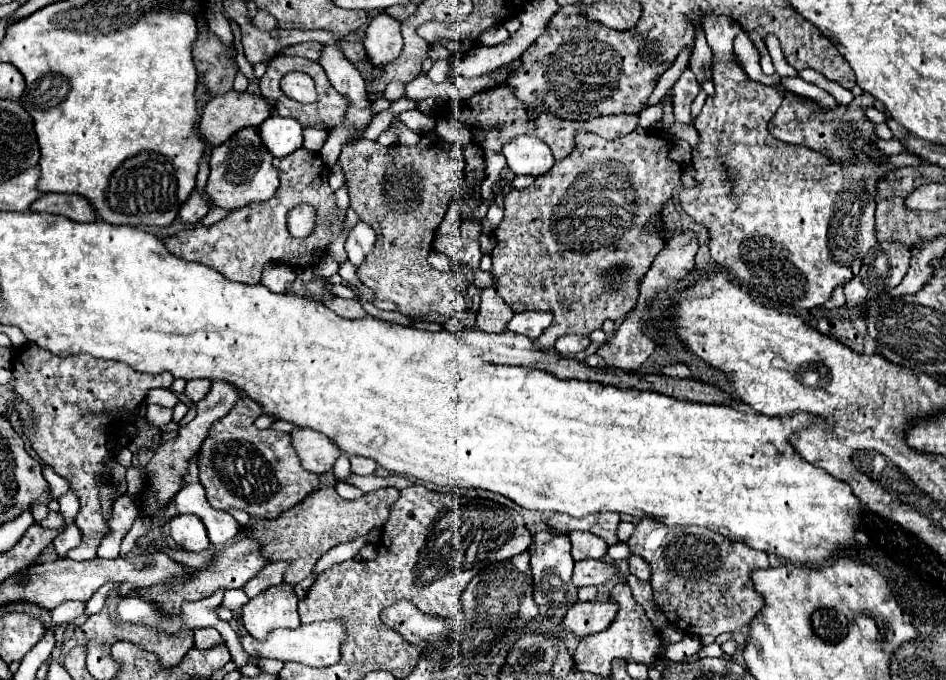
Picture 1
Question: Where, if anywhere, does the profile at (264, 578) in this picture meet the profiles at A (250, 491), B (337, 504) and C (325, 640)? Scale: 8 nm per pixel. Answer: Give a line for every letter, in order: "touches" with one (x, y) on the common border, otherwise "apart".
A: apart
B: touches (286, 569)
C: apart

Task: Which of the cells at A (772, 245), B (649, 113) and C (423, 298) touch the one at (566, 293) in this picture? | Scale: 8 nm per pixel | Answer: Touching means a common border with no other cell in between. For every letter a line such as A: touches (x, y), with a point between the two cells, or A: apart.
A: touches (681, 181)
B: touches (645, 128)
C: apart

